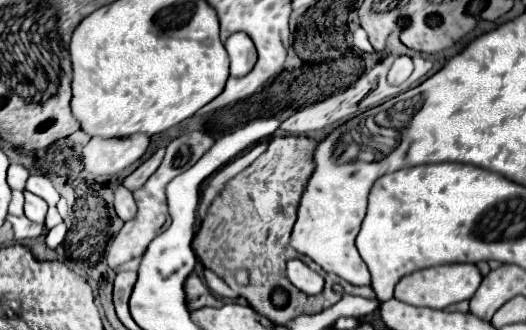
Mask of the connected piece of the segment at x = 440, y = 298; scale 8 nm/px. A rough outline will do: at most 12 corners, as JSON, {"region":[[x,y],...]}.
{"region":[[438,265],[402,277],[394,299],[446,309],[470,299],[476,265]]}

